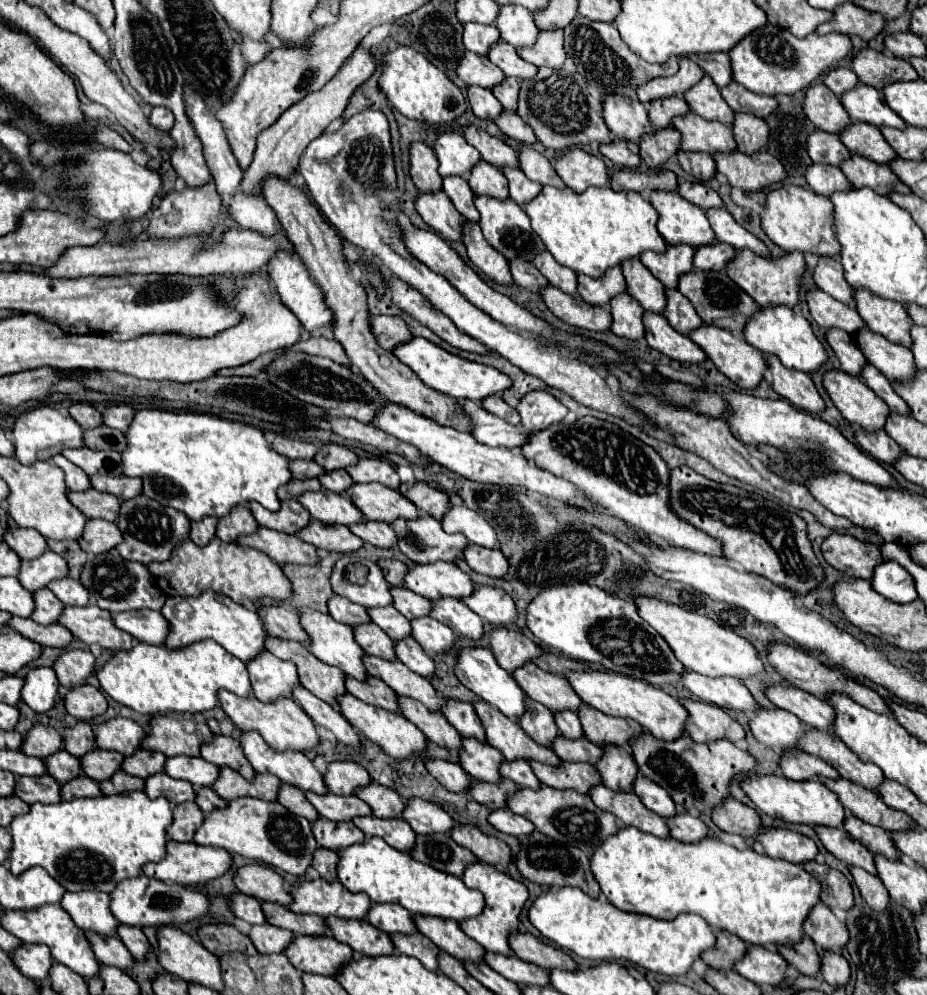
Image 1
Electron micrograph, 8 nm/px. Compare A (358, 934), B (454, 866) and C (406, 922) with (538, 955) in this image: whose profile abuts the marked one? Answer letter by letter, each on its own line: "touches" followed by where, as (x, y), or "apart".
A: apart
B: apart
C: apart

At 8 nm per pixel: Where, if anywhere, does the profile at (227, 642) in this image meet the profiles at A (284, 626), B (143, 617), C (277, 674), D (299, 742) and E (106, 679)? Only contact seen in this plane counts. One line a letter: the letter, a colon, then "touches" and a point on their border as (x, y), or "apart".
A: touches (262, 623)
B: touches (168, 624)
C: touches (256, 655)
D: apart
E: touches (212, 642)

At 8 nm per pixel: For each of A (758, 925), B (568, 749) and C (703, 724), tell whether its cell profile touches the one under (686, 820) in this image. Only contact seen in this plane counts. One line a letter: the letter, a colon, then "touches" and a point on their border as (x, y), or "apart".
A: touches (687, 841)
B: apart
C: apart

